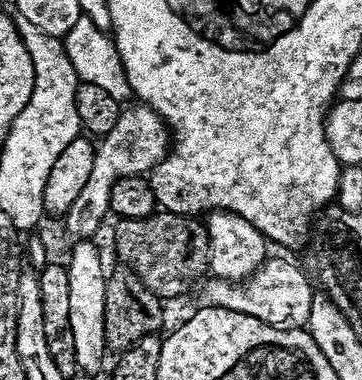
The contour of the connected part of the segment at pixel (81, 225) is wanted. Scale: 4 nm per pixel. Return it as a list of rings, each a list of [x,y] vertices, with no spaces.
[[[142,104],[136,105],[135,108],[127,107],[120,114],[116,126],[112,126],[112,130],[108,130],[108,134],[101,137],[96,149],[95,165],[92,168],[92,174],[89,175],[88,182],[84,185],[84,190],[81,190],[80,194],[77,195],[76,200],[72,202],[70,210],[64,216],[67,230],[72,235],[78,236],[74,238],[93,237],[90,235],[101,226],[102,219],[108,216],[110,212],[110,191],[117,180],[128,178],[129,176],[148,174],[164,159],[168,154],[168,148],[166,148],[166,124],[152,109],[145,108]]]

